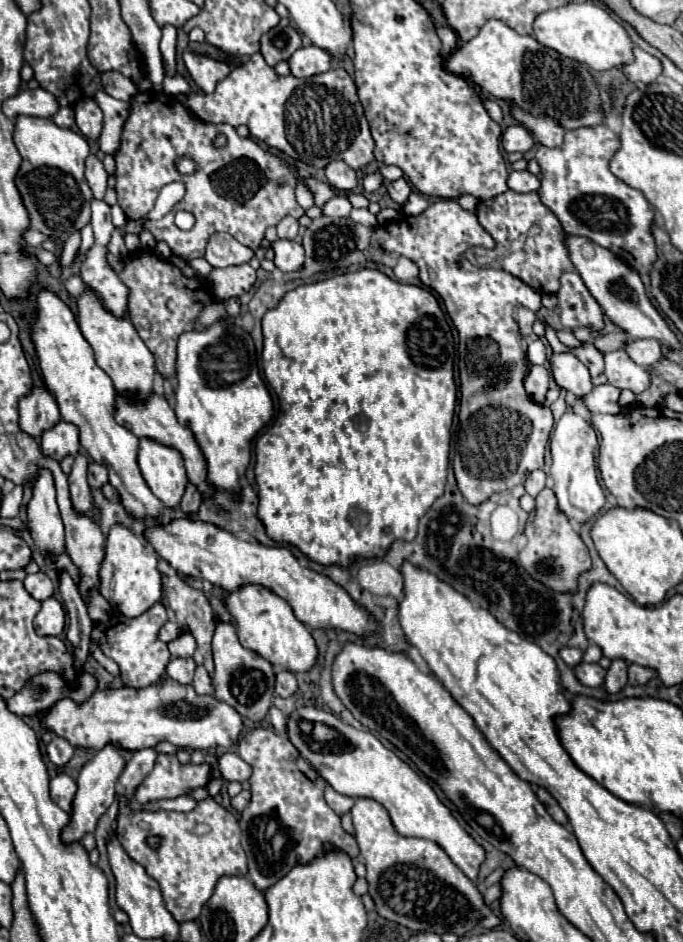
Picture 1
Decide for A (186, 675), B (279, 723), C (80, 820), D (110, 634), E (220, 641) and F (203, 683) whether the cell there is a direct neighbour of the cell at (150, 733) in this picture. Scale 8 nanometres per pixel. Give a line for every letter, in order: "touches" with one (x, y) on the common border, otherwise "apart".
A: touches (177, 682)
B: apart
C: touches (113, 745)
D: touches (140, 687)
E: touches (229, 705)
F: touches (200, 693)

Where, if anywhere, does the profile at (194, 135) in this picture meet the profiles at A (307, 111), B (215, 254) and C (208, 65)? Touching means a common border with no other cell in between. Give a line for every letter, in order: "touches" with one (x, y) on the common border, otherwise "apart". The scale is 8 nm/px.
A: touches (209, 122)
B: touches (233, 237)
C: apart

